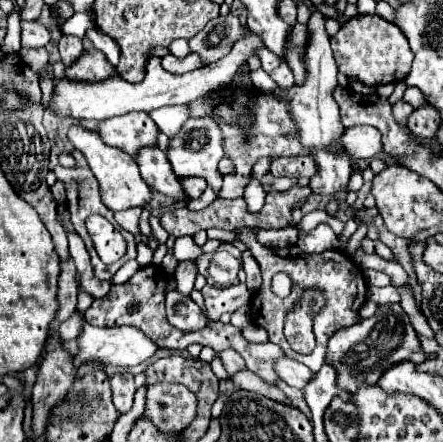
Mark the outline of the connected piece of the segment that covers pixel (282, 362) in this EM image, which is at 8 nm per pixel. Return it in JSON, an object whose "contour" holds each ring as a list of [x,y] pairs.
{"contour":[[[287,356],[275,360],[273,368],[275,368],[279,380],[283,380],[283,382],[287,382],[289,386],[299,388],[299,390],[301,390],[303,384],[307,384],[307,380],[311,380],[311,376],[313,376],[311,370],[309,370],[305,364],[297,362],[297,360],[293,360],[293,358],[287,358]]]}

